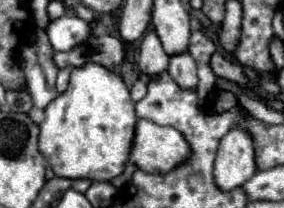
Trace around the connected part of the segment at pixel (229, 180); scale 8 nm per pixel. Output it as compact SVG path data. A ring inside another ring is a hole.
M230 129L222 139L214 163L214 179L222 191L232 191L240 185L244 185L254 173L258 171L256 165L256 151L254 151L254 139L244 129Z

